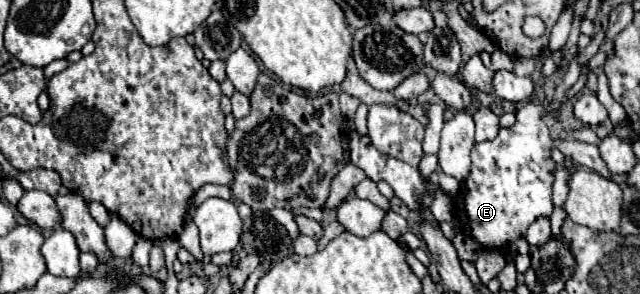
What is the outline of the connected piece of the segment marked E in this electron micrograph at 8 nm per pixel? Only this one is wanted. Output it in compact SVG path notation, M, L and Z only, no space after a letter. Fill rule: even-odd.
M541 65L531 75L537 97L517 109L517 123L509 129L501 127L491 141L475 143L471 149L471 171L463 181L463 203L459 213L465 217L469 237L485 249L505 249L507 243L525 237L527 227L539 217L551 217L551 185L555 163L551 159L549 129L541 121L543 79Z

